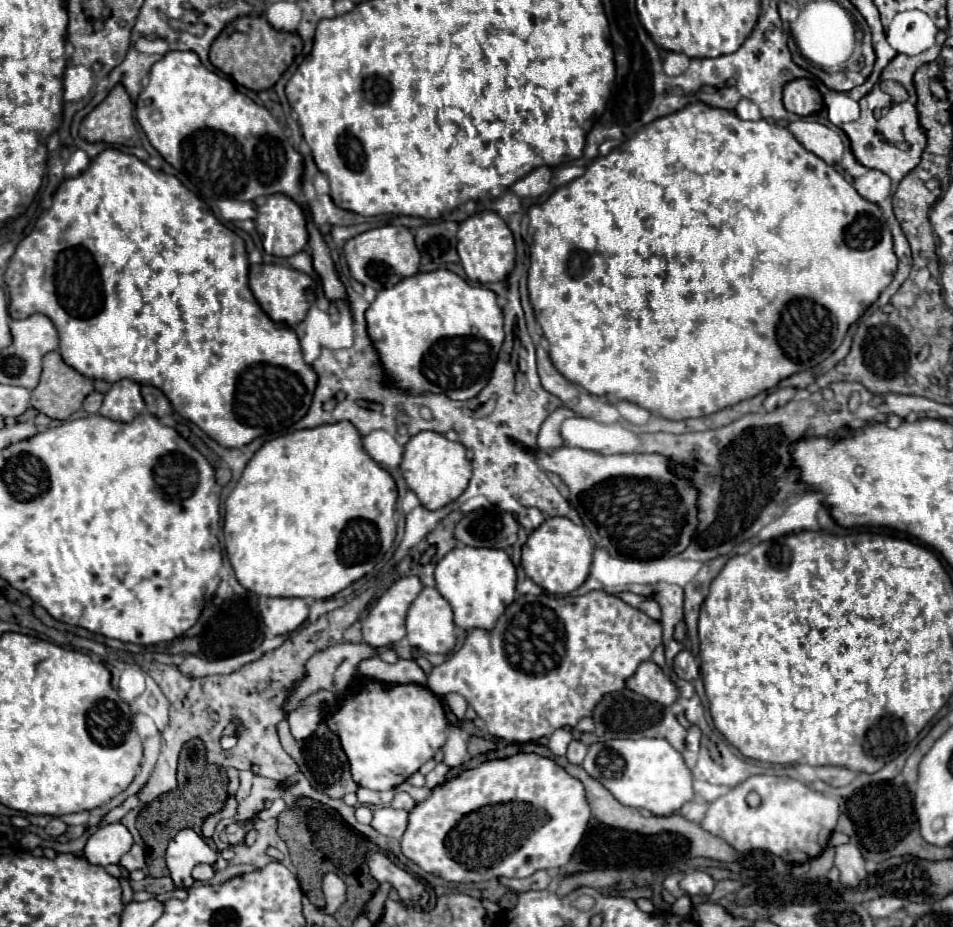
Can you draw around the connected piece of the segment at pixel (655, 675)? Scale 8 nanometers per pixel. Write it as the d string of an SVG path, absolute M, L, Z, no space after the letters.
M645 661L639 665L637 673L627 681L627 689L665 707L673 705L679 697L677 685L653 661Z

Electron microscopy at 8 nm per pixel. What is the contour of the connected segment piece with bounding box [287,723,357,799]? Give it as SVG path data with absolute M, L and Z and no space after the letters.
M321 723L317 727L317 731L307 737L305 741L299 741L297 743L297 749L295 751L287 751L299 765L299 771L305 773L305 777L309 779L311 787L325 793L327 797L331 799L341 799L345 793L353 793L357 789L355 781L351 779L351 773L349 773L349 761L339 745L339 739L327 729L325 723Z

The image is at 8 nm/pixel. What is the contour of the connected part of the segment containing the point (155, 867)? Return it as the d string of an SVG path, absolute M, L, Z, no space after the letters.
M189 743L183 747L179 755L179 765L177 765L177 787L171 793L163 793L163 797L155 799L149 803L137 817L137 831L141 833L145 841L145 857L147 857L147 869L151 877L165 877L169 875L167 865L165 865L165 849L169 841L185 827L201 827L205 819L217 811L223 809L227 801L227 773L225 767L207 763L205 759L205 749L201 747L197 753L197 759L191 761L189 751L195 743Z

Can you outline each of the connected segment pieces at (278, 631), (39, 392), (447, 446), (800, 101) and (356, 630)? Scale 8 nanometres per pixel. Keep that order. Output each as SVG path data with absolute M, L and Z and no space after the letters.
M269 597L261 609L263 623L273 635L285 635L295 631L309 615L305 599L299 597Z
M57 351L47 353L47 357L43 357L43 375L39 385L31 391L31 407L35 407L37 411L45 413L51 419L67 419L69 415L73 415L83 399L93 391L93 381L83 377L79 371L71 369Z
M421 431L413 435L405 445L399 469L409 489L419 497L421 505L427 509L441 509L443 505L455 501L465 491L471 479L471 461L467 459L465 447L457 441L449 441L437 431Z
M809 79L789 81L783 91L783 103L789 113L795 113L799 117L817 113L823 107L821 93L817 91L817 87Z
M359 621L353 623L353 625L343 633L343 639L345 639L347 643L361 643L361 641L363 641L363 637L361 637L361 623L359 623Z

